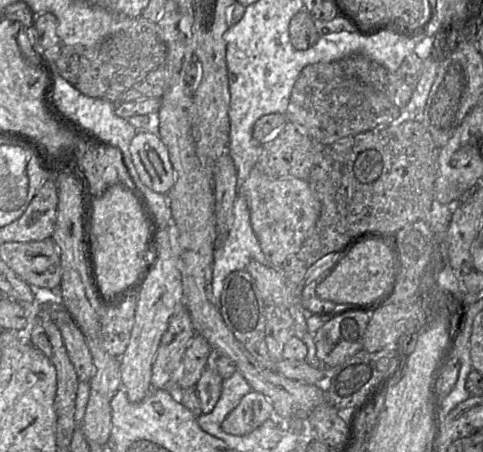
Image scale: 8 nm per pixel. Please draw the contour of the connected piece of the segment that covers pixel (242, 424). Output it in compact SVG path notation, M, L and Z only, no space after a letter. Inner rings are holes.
M251 389L224 419L221 427L232 435L245 435L268 420L274 412L272 402L264 394Z

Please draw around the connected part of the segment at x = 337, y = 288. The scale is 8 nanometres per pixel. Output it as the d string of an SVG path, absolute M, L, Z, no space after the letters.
M367 240L352 249L316 286L317 296L339 305L371 303L387 293L392 285L395 255L385 240Z

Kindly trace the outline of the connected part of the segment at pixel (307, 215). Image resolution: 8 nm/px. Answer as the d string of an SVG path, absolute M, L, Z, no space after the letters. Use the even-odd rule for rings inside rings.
M258 166L241 184L239 196L247 198L252 229L269 265L274 268L280 268L289 257L298 253L321 212L321 204L307 180L274 179L265 175Z

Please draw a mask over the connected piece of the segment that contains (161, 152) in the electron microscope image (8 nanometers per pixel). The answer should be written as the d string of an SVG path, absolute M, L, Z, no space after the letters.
M138 131L129 150L141 181L154 192L166 195L175 184L175 172L160 136Z

